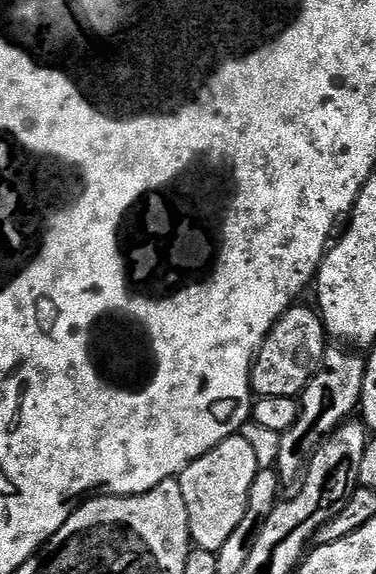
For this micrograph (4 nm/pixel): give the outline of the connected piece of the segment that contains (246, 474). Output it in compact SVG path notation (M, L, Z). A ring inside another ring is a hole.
M237 434L220 441L220 445L204 453L204 457L192 461L177 476L184 493L184 505L188 505L190 538L197 550L216 553L224 545L224 541L232 537L236 525L240 525L240 520L248 509L248 489L252 489L252 481L259 470L252 445L248 445L241 434Z

